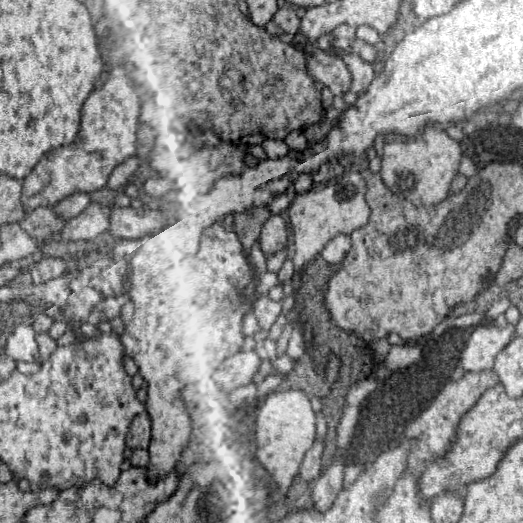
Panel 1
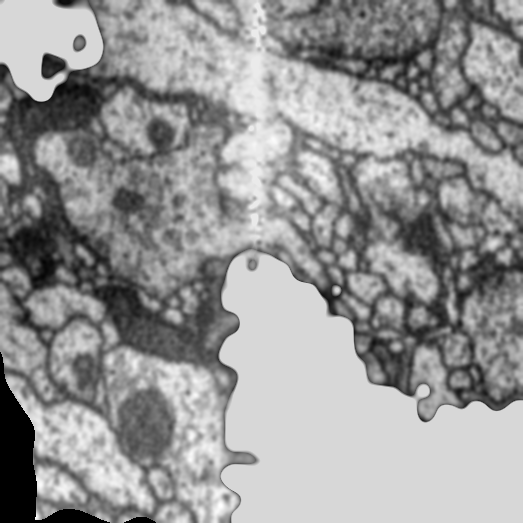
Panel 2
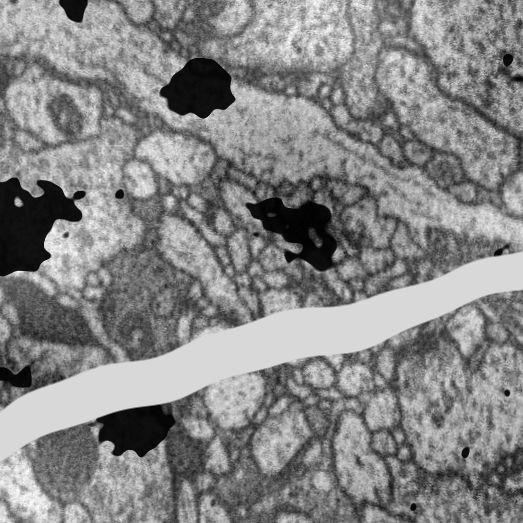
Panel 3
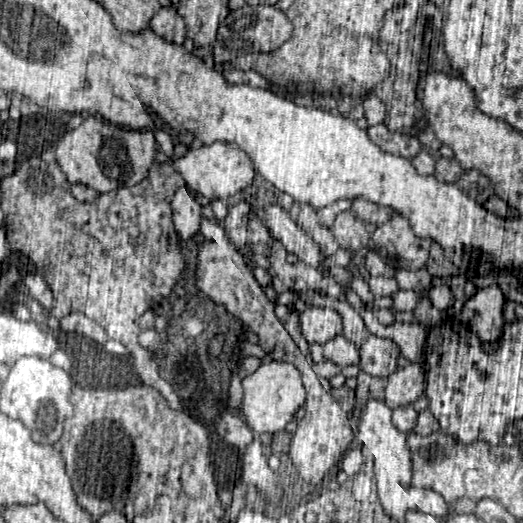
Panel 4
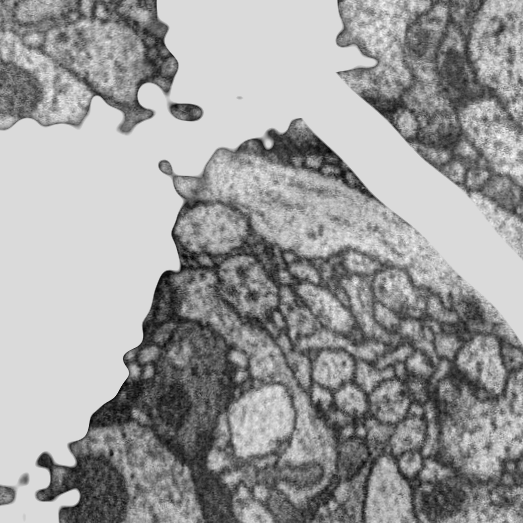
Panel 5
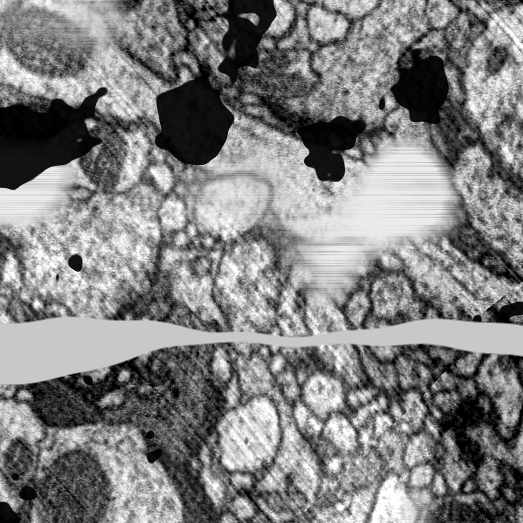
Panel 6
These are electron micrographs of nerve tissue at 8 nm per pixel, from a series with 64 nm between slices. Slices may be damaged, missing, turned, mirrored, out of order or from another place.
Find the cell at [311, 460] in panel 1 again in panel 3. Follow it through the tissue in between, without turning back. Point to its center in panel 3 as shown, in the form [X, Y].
[216, 454]

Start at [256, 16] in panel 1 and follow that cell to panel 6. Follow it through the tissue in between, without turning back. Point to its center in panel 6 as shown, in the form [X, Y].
[326, 27]

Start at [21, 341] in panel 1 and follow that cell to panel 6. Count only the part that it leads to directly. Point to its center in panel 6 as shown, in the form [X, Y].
[498, 377]

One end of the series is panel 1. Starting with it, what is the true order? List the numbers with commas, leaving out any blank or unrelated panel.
1, 2, 3, 4, 5, 6

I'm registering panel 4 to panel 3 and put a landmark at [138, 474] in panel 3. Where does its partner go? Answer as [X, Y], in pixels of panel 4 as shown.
[176, 479]

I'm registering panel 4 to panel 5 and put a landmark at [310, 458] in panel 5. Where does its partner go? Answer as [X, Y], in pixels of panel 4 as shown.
[322, 431]

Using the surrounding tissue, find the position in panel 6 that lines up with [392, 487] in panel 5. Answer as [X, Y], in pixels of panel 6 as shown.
[397, 499]

